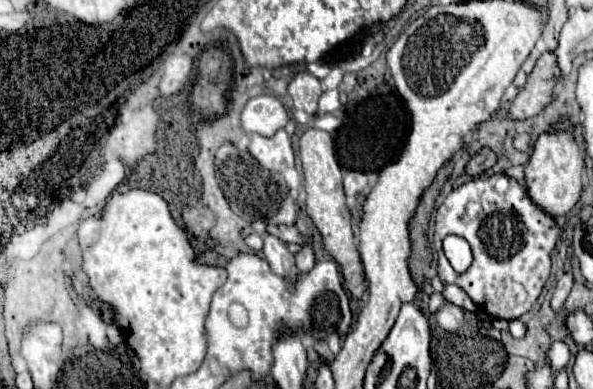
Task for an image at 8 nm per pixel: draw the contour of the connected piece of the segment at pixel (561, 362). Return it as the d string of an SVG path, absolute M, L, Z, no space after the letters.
M565 341L551 343L547 351L547 357L551 359L553 367L567 367L567 355L569 355L569 345Z

